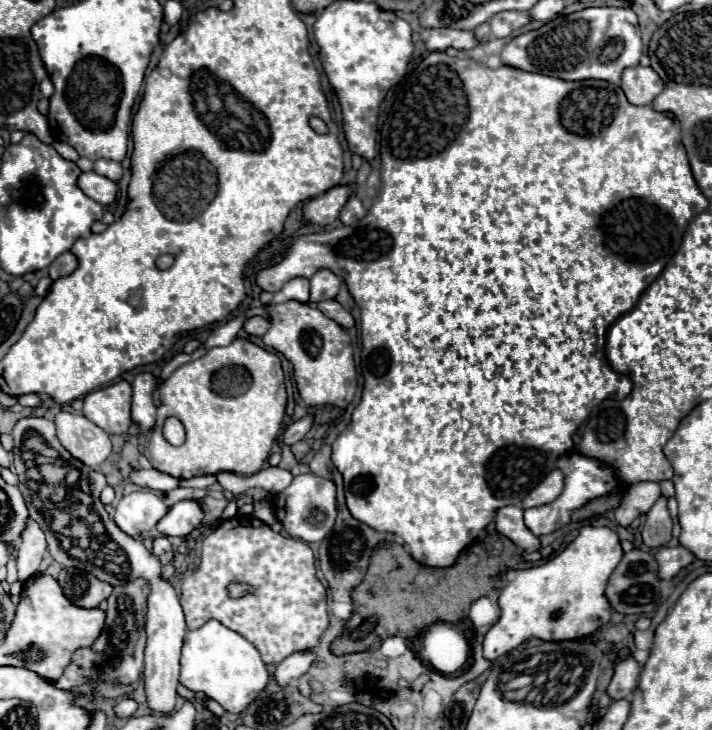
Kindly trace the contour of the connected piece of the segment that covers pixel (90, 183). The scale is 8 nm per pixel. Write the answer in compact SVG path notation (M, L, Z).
M96 172L80 174L78 186L82 188L82 192L84 192L88 198L100 202L102 206L110 204L110 202L116 198L116 190L118 190L118 188L116 188L116 182L104 178L104 176L96 174Z

